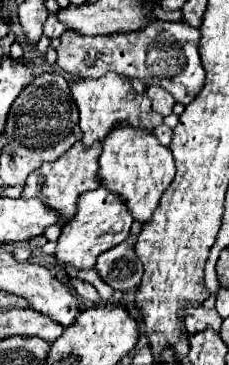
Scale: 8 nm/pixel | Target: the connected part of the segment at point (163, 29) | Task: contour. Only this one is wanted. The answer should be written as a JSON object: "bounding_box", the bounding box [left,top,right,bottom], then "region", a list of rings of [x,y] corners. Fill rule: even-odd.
{"bounding_box":[57,19,205,105],"region":[[[155,19],[139,31],[95,37],[65,31],[57,47],[57,67],[79,79],[99,79],[105,73],[119,73],[127,79],[139,79],[145,85],[159,85],[169,91],[177,103],[189,105],[205,81],[197,47],[199,31],[185,21]],[[179,43],[183,43],[183,47],[179,47]]]}

